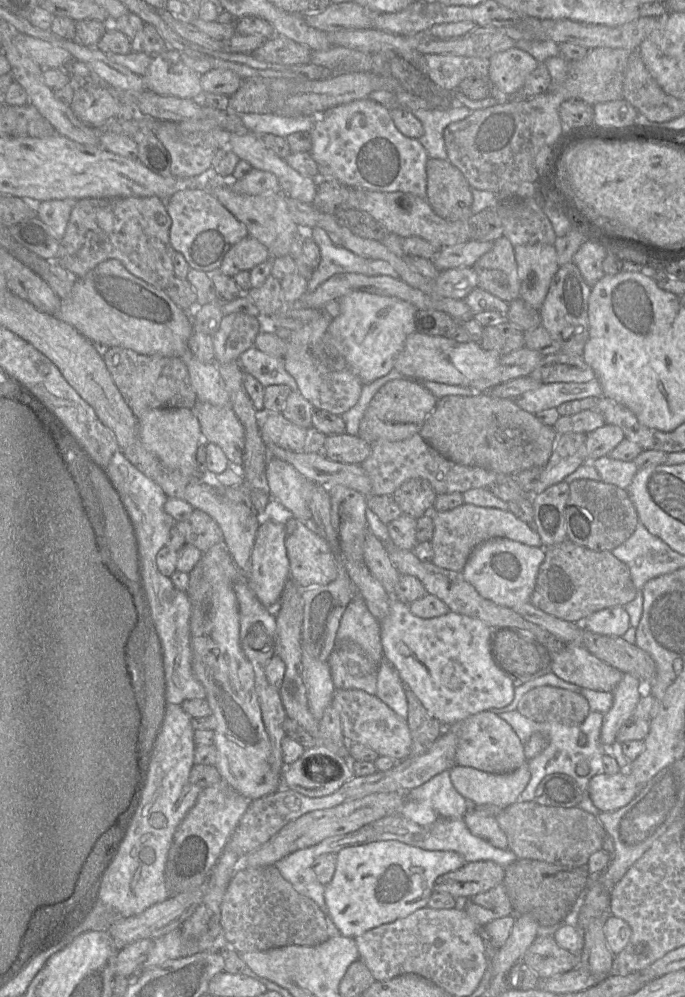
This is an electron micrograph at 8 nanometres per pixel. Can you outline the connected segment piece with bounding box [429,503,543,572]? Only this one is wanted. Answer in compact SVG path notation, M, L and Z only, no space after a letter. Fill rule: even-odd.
M463 503L452 510L429 513L434 522L432 563L447 570L462 572L474 549L490 539L507 538L532 547L543 547L538 532L510 511Z

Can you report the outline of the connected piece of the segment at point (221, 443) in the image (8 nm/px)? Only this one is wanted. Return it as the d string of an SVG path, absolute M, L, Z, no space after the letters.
M197 402L194 412L200 424L203 441L218 445L225 453L229 464L240 471L245 434L231 406L215 406Z

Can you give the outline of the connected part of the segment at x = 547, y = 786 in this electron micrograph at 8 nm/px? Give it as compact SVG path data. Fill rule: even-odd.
M552 773L538 785L534 801L546 806L571 808L577 806L582 797L583 793L573 777Z

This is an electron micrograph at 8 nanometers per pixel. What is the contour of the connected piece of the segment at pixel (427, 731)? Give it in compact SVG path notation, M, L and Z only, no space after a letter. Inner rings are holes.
M406 687L408 703L407 724L411 734L411 752L408 757L425 753L442 734L444 726L431 716L418 697Z

